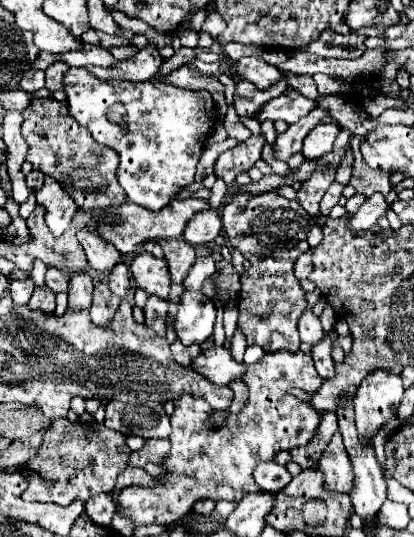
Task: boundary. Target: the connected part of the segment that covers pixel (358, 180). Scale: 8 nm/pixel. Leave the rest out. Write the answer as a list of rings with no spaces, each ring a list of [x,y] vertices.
[[[354,136],[350,146],[354,152],[354,164],[352,164],[352,178],[350,178],[350,186],[356,188],[356,192],[364,194],[364,196],[372,196],[374,192],[382,192],[388,194],[392,190],[392,182],[390,178],[394,174],[388,174],[388,170],[372,170],[362,154],[360,154],[360,142],[364,142],[362,136]]]

